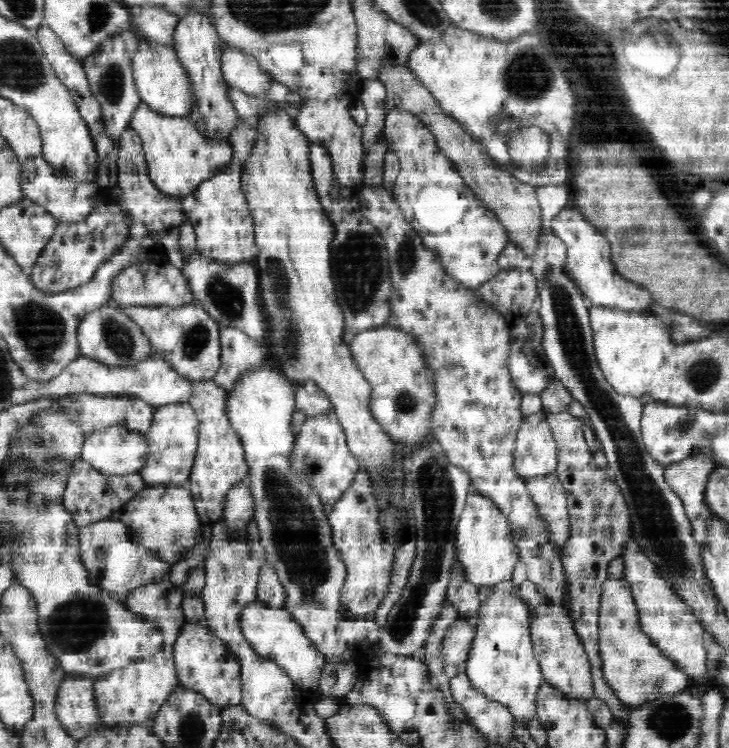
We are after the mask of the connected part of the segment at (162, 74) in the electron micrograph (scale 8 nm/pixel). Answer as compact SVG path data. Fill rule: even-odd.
M142 40L138 52L133 57L133 81L145 106L161 115L184 117L189 107L187 79L174 48L157 46Z

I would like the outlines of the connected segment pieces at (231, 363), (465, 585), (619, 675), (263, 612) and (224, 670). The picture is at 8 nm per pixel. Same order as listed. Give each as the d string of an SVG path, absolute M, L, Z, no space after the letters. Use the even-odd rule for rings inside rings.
M217 323L217 329L220 345L219 367L212 380L228 392L238 373L253 367L264 358L265 346L252 340L242 330L235 331L232 325Z
M456 570L447 592L448 604L456 612L457 620L464 620L472 625L477 623L480 598L478 588L470 585L466 577L461 576L461 570Z
M608 577L604 581L597 612L597 648L601 678L624 706L633 709L660 696L691 689L687 676L660 652L642 630L628 580Z
M254 600L244 605L237 619L244 638L260 656L282 667L301 691L309 692L316 688L320 669L327 661L305 638L299 623L289 612L283 607L276 608Z
M184 624L174 646L174 660L182 688L198 692L220 710L241 704L243 693L240 665L225 644L207 627Z

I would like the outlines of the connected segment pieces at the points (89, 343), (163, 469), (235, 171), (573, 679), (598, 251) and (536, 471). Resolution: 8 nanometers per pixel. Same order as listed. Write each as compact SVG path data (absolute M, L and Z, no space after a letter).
M111 304L90 312L78 328L82 356L94 359L107 367L134 367L148 359L153 350L148 338L132 319L113 310Z
M187 402L156 408L152 427L145 436L148 456L138 472L144 486L188 485L199 448L200 424L196 412Z
M238 126L228 140L231 157L224 165L215 168L212 176L204 177L191 194L181 196L182 211L187 214L195 230L195 249L198 255L225 266L254 264L254 217L241 189L241 164L249 151L253 128Z
M542 604L532 612L532 644L536 659L540 661L543 679L554 691L568 700L586 702L595 697L592 665L578 636L574 623L561 604Z
M562 209L550 220L550 229L568 245L566 274L576 283L580 292L590 298L593 306L647 314L654 308L652 292L616 274L608 256L608 242L588 222L584 222L576 210Z
M544 410L523 416L516 434L513 468L518 478L525 483L557 472L558 444L547 416L548 412Z

